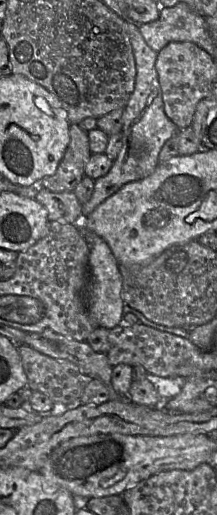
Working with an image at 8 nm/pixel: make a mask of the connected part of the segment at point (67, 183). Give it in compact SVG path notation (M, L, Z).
M71 124L69 136L69 144L56 172L39 182L41 188L56 193L73 192L84 178L85 166L92 155L88 134L78 125Z

